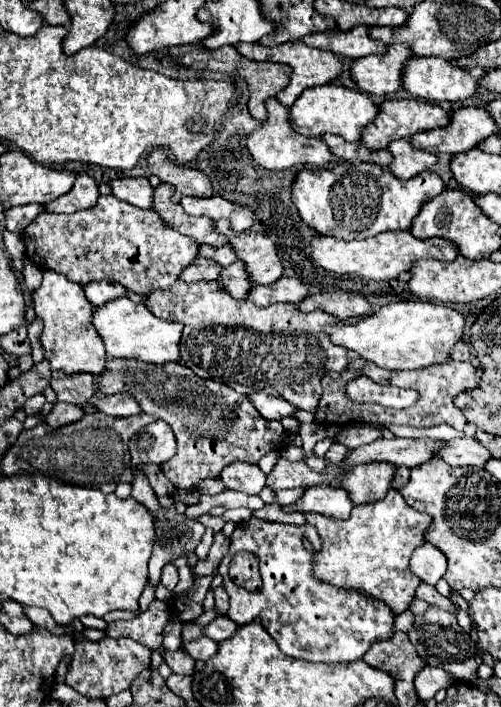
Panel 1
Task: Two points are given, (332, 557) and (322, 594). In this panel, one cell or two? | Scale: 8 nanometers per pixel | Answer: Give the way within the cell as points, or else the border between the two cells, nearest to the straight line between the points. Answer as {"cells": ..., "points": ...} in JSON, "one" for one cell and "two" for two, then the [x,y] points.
{"cells":"two","points":[[319,533],[322,545],[319,550],[314,551],[312,576],[324,584],[352,590],[352,592]]}

